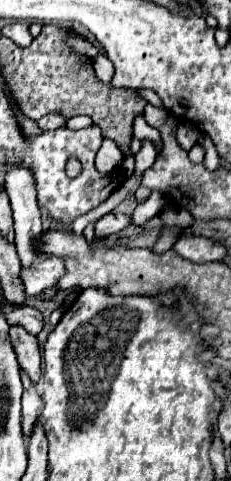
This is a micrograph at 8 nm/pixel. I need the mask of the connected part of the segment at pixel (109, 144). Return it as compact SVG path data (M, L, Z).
M104 138L100 150L98 150L98 156L96 156L96 168L102 172L112 172L116 168L120 168L124 160L124 154L120 154L120 148L116 148L116 142L114 140L108 140Z

